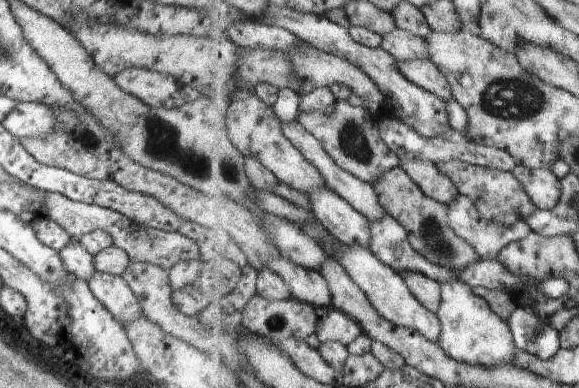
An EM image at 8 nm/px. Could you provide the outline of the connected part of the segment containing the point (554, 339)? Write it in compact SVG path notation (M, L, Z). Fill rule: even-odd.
M518 307L509 322L513 326L516 343L524 351L546 360L556 357L563 348L563 335L528 307Z

